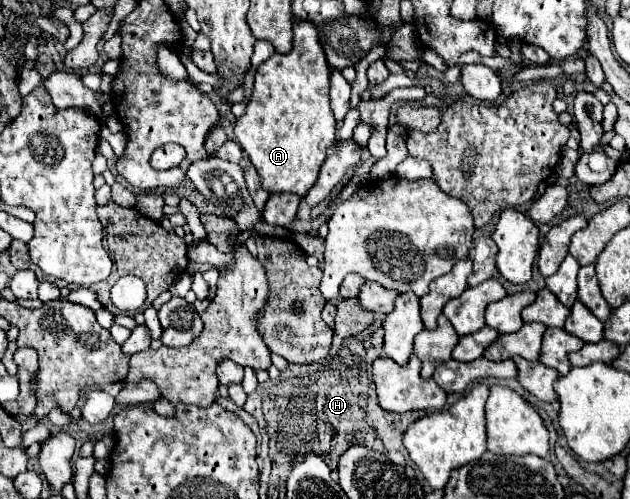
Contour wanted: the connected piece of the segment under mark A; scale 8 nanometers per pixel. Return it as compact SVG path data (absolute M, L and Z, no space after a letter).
M294 20L294 44L288 54L272 54L256 70L250 104L236 120L234 134L268 192L306 196L318 178L328 148L336 140L336 120L328 102L330 66L312 22Z

